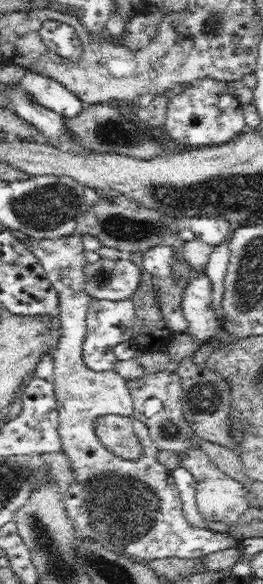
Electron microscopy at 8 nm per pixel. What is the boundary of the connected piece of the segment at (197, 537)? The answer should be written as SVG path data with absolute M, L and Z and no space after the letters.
M66 235L59 239L26 238L25 245L36 255L38 262L46 271L48 280L59 295L59 329L60 338L53 352L54 394L58 405L58 433L60 433L60 448L70 459L74 469L74 482L62 492L65 510L75 524L77 532L82 532L89 540L102 542L106 548L126 555L132 559L148 562L156 558L182 558L199 560L209 554L239 546L239 541L228 533L218 535L207 528L195 528L184 517L179 490L173 477L173 471L162 466L156 458L159 449L149 435L148 427L138 419L133 418L133 431L139 443L143 446L143 458L123 459L112 454L96 436L93 420L100 415L119 414L133 416L133 398L127 387L127 382L114 369L102 373L92 372L83 361L82 345L85 339L87 324L85 321L90 302L93 300L86 291L86 256L82 235Z

